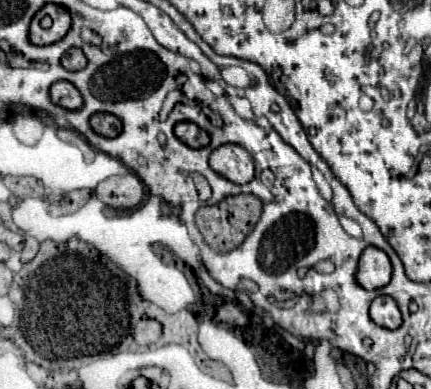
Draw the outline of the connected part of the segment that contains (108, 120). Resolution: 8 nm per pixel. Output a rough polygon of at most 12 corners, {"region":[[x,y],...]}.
{"region":[[94,114],[90,124],[96,134],[114,138],[122,122],[114,114]]}

